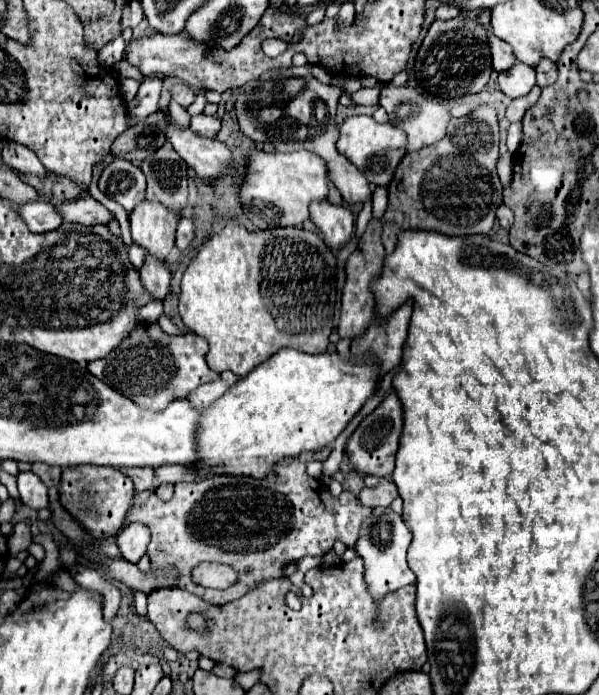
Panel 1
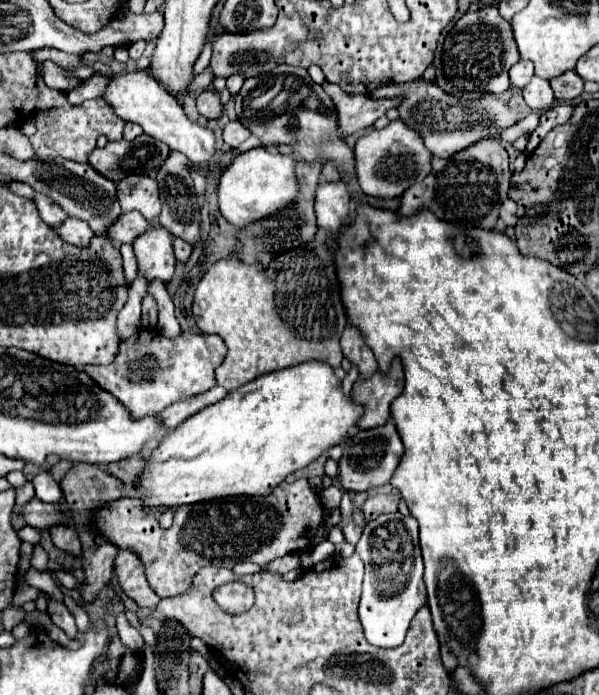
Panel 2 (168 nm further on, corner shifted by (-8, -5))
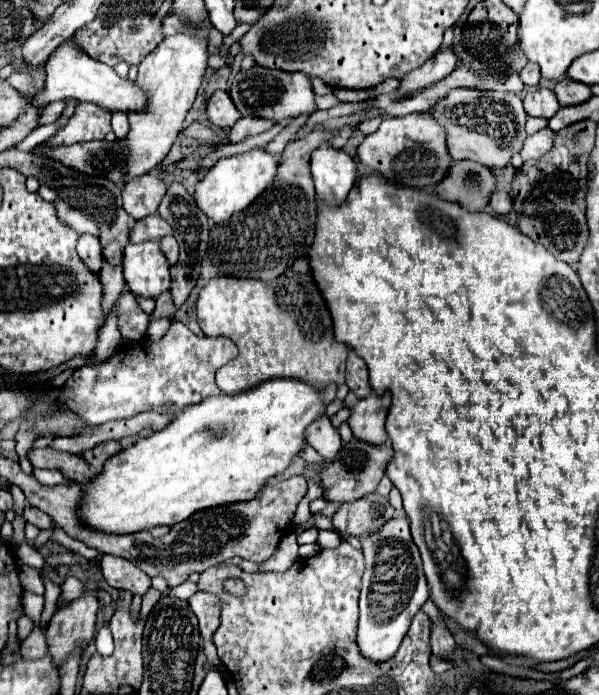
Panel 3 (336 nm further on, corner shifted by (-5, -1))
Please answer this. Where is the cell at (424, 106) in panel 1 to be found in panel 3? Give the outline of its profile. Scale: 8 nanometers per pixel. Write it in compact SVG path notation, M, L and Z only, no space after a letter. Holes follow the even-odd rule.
M455 88L449 90L429 112L435 122L445 128L447 150L453 160L477 160L489 168L507 166L511 156L521 150L525 140L525 120L523 100L517 94L495 92L495 90L475 90L475 88Z

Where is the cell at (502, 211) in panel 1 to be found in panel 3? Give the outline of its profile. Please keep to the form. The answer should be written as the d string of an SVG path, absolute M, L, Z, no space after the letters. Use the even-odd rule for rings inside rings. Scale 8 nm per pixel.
M497 190L497 192L493 192L493 196L491 196L491 204L489 204L489 206L493 208L493 212L495 212L495 214L505 216L505 214L509 214L509 212L511 212L513 202L511 202L511 196L509 196L507 192Z

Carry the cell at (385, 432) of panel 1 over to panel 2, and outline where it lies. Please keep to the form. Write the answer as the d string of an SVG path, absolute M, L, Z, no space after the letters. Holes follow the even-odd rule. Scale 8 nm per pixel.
M388 420L380 428L358 430L352 438L346 440L342 458L338 462L338 478L340 478L342 488L348 492L366 492L370 488L386 484L392 478L394 470L398 468L402 454L404 454L402 440L392 420Z

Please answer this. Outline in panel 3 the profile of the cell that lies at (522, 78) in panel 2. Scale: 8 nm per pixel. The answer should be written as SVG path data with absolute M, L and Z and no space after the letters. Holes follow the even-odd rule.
M529 62L523 70L521 70L521 80L523 80L523 84L525 86L537 86L539 84L539 80L541 80L541 74L539 74L539 68L537 68L537 64L533 64L533 62Z

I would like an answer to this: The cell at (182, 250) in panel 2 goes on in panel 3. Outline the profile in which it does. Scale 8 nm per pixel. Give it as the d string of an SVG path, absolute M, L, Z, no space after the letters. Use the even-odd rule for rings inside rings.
M165 236L165 238L161 238L159 244L161 244L161 250L167 256L169 264L175 264L179 260L179 244L177 244L175 236Z

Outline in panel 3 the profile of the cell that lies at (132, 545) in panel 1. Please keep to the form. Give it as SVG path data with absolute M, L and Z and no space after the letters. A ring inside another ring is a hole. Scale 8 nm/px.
M103 554L101 556L101 574L109 586L127 590L131 594L143 596L151 588L151 578L145 576L145 572L141 572L133 562L119 558L119 556Z

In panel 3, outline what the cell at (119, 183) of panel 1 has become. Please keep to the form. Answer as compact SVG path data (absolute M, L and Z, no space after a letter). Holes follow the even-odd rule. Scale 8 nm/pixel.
M155 174L135 176L123 186L123 208L135 220L155 214L161 198L165 196L165 190L165 182Z

